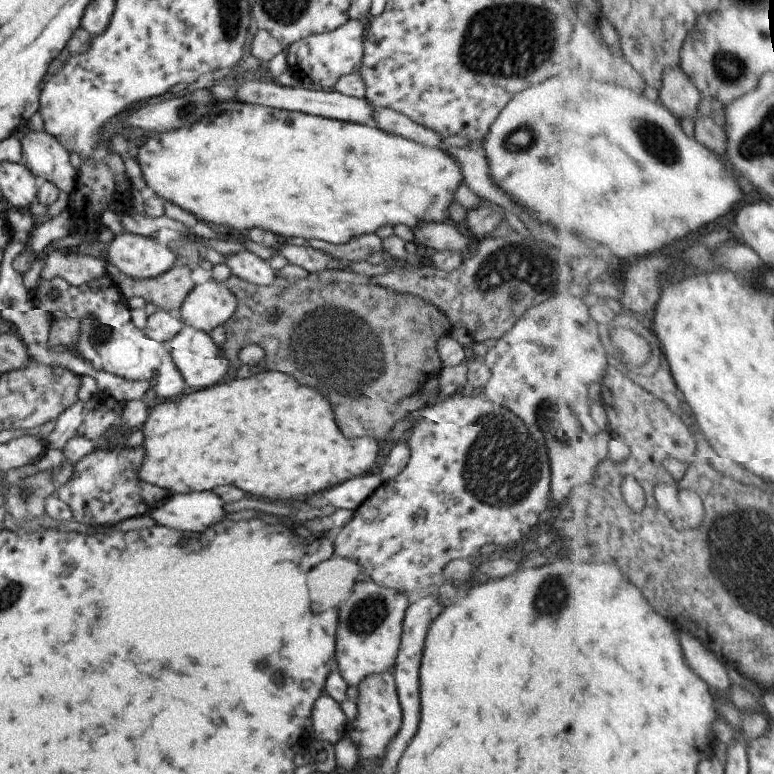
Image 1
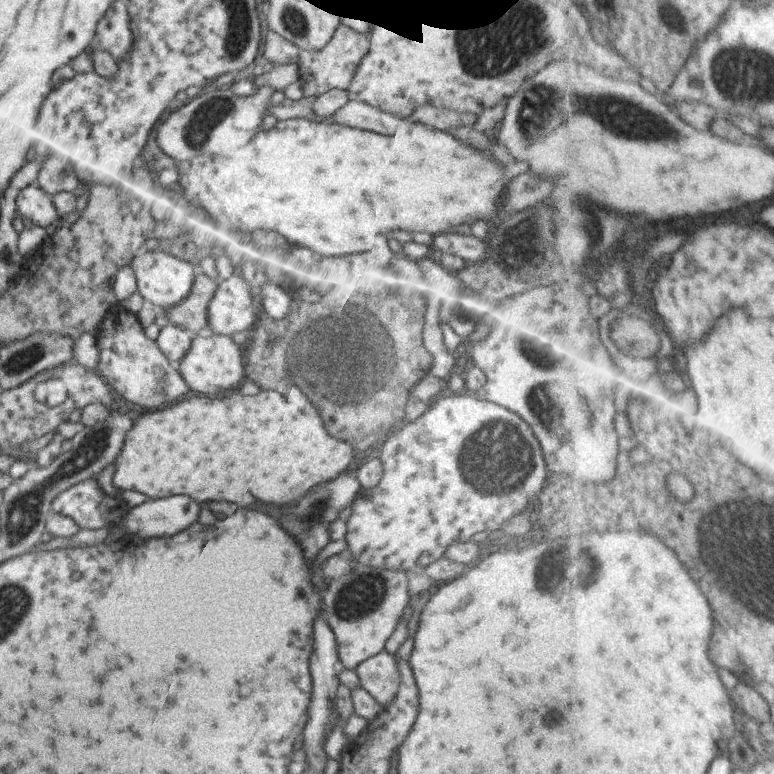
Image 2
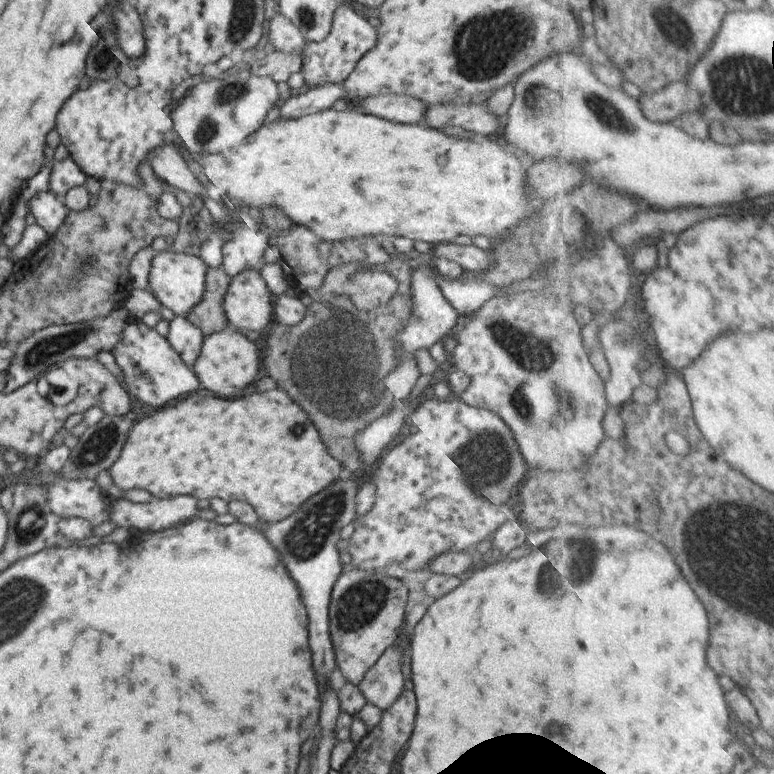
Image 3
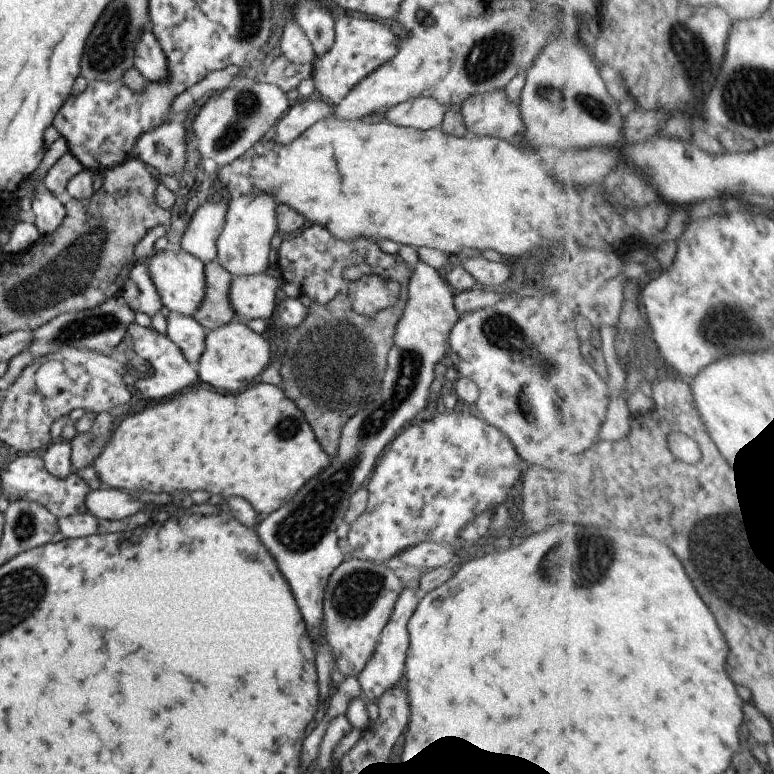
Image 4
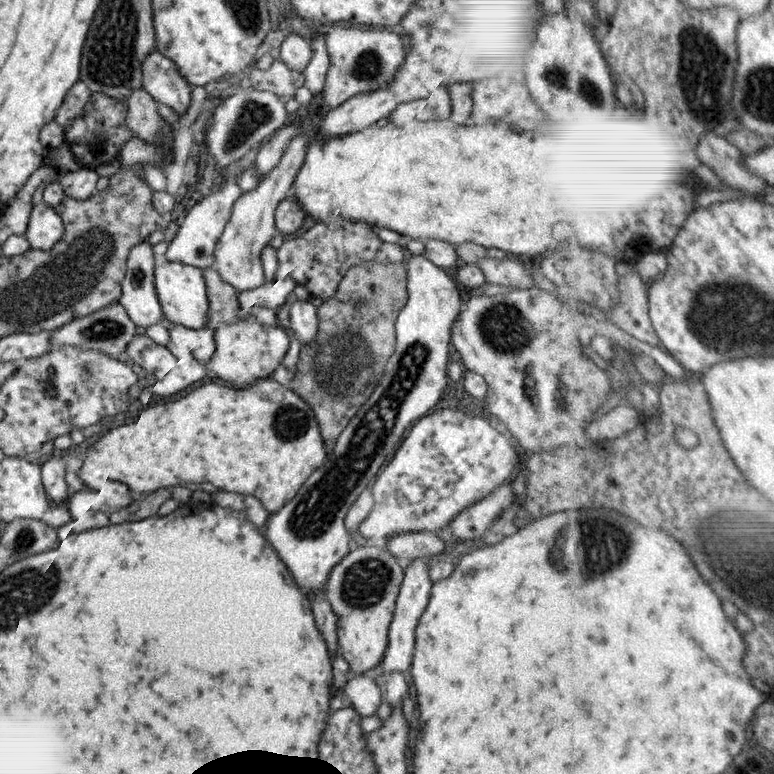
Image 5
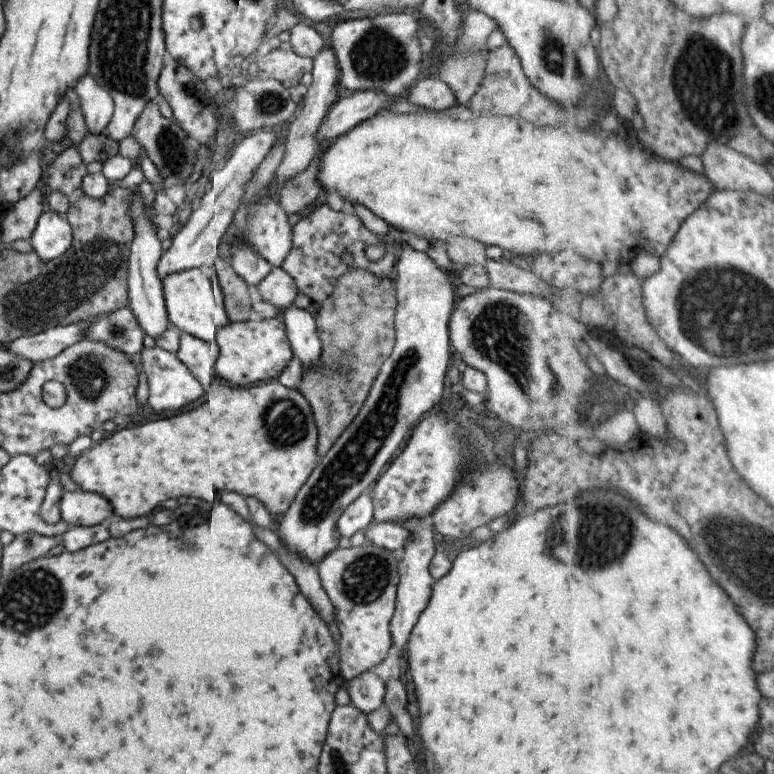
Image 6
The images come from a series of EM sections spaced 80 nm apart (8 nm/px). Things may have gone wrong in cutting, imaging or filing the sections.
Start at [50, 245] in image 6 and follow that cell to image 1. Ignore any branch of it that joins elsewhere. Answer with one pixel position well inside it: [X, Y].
[18, 185]

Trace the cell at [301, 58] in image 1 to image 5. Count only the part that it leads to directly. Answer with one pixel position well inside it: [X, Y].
[359, 60]

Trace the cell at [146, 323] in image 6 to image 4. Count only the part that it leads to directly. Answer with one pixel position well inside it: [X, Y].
[138, 293]

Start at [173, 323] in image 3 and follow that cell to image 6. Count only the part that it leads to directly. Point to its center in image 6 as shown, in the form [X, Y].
[197, 356]

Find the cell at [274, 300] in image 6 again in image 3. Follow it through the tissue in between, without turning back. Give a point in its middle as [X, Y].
[247, 303]

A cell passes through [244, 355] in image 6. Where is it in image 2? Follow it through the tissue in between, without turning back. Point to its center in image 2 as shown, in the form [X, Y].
[212, 366]

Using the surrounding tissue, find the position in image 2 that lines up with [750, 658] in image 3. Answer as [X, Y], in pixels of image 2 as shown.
[762, 658]

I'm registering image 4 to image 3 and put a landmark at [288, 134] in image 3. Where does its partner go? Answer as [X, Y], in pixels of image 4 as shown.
[294, 141]

